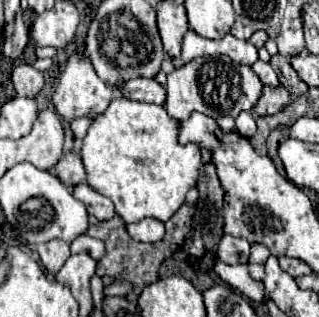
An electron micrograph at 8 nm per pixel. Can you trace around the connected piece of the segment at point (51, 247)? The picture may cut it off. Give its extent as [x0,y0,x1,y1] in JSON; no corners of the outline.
[36,240,70,274]

